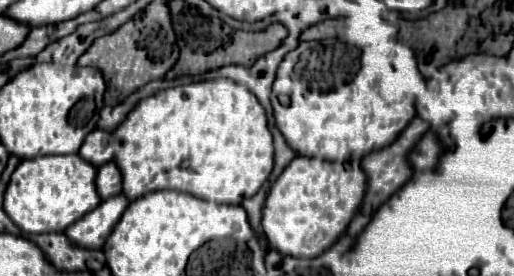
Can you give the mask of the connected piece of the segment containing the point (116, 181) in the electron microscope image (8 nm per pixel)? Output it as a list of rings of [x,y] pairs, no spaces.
[[[110,161],[98,169],[98,193],[102,199],[114,197],[122,191],[122,175],[116,161]]]

